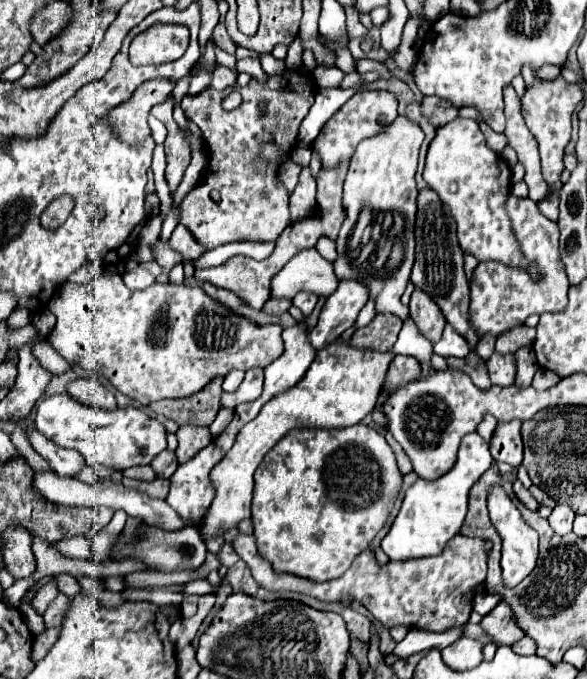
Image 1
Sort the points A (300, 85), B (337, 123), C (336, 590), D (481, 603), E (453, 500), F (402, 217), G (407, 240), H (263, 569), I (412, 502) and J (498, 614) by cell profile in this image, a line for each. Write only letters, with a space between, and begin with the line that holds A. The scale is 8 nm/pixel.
A
B
C H
D
E I
F G
J

